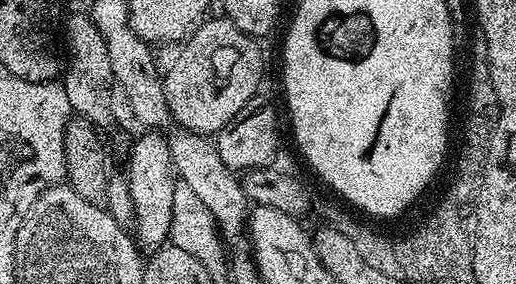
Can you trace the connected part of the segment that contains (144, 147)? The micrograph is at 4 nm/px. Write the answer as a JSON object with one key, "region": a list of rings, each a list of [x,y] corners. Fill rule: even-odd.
{"region":[[[144,131],[128,153],[128,186],[134,203],[134,238],[141,250],[155,251],[172,235],[174,191],[178,184],[176,169],[172,165],[168,138],[160,131]]]}

